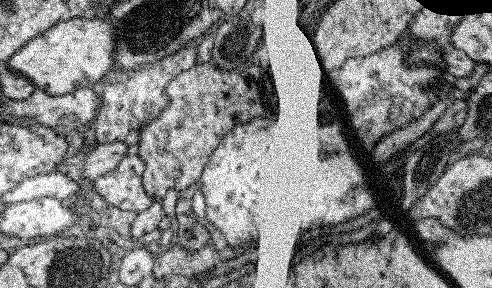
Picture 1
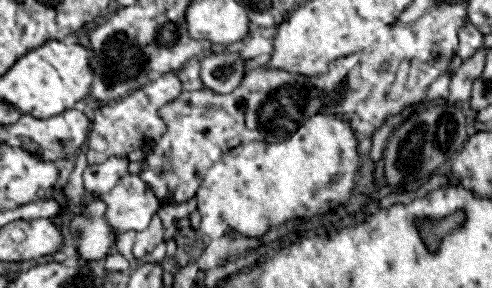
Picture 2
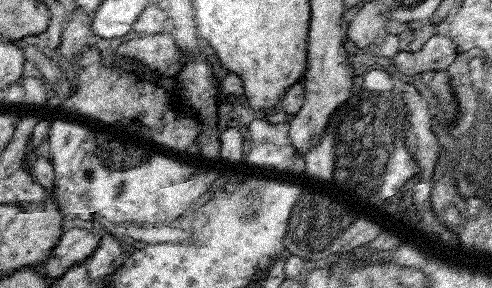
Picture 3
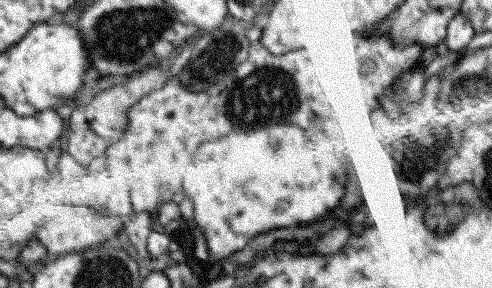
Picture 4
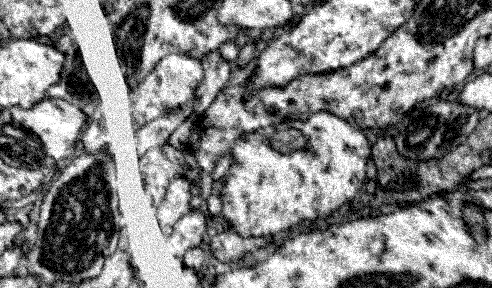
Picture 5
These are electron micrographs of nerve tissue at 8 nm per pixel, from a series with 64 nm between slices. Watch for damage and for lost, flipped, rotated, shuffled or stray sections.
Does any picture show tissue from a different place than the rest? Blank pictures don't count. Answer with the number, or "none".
3

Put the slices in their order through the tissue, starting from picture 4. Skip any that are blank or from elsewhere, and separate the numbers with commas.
4, 1, 2, 5

